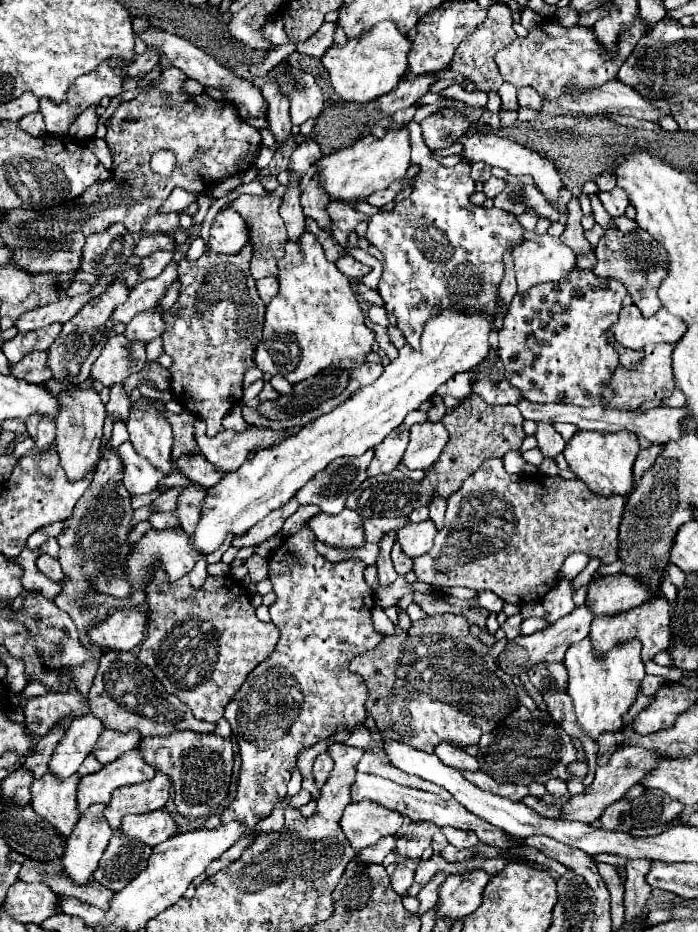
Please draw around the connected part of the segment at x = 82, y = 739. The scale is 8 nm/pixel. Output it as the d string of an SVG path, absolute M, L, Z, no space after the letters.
M83 715L75 719L67 729L63 741L57 745L49 769L59 779L67 779L77 773L83 759L93 751L103 729L103 721L99 721L95 715Z

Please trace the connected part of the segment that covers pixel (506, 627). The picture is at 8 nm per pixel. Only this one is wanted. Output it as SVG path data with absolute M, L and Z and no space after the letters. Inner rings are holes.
M521 613L513 615L513 617L507 617L507 621L501 625L501 629L507 633L507 639L515 639L519 633L521 633Z

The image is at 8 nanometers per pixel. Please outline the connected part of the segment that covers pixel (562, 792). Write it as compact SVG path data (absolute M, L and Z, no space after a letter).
M560 779L549 780L545 787L554 797L562 797L569 794L566 783Z

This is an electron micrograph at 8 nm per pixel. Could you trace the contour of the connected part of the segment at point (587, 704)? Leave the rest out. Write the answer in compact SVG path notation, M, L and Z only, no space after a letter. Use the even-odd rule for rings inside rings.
M585 637L583 641L567 649L563 663L569 673L567 693L573 699L575 713L583 731L595 739L605 731L619 733L623 727L621 717L623 713L629 711L629 705L637 697L641 679L645 677L645 667L641 661L641 643L635 639L623 641L613 649L609 649L607 655L603 655L603 653L597 653L589 637Z

